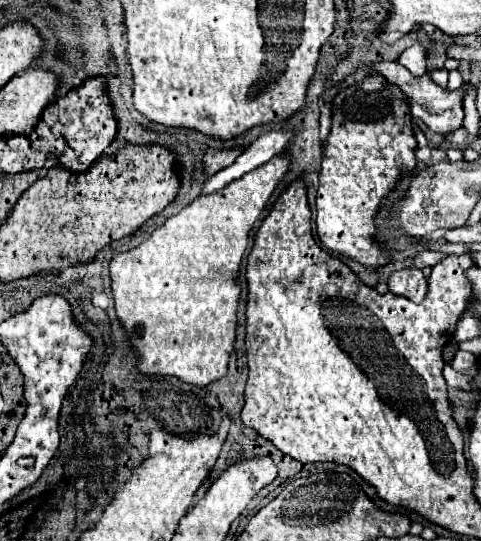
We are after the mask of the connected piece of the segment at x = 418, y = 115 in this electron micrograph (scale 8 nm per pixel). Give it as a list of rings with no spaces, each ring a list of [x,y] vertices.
[[[380,61],[376,65],[360,65],[360,69],[364,73],[380,73],[386,77],[388,83],[394,83],[400,87],[402,93],[406,93],[406,101],[410,105],[410,115],[412,119],[420,119],[424,121],[434,133],[450,133],[450,131],[456,131],[462,127],[462,119],[464,119],[464,111],[462,111],[462,89],[458,91],[446,91],[446,89],[441,88],[436,85],[436,83],[430,78],[428,74],[422,75],[422,77],[414,77],[412,73],[408,73],[408,69],[404,69],[400,63],[392,61]]]

